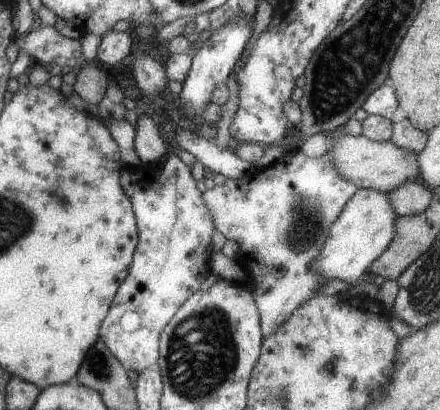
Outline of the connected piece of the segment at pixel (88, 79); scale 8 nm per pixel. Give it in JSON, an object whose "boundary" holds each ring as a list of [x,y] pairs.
{"boundary":[[[86,62],[76,70],[72,91],[87,104],[97,104],[107,88],[107,74]]]}

